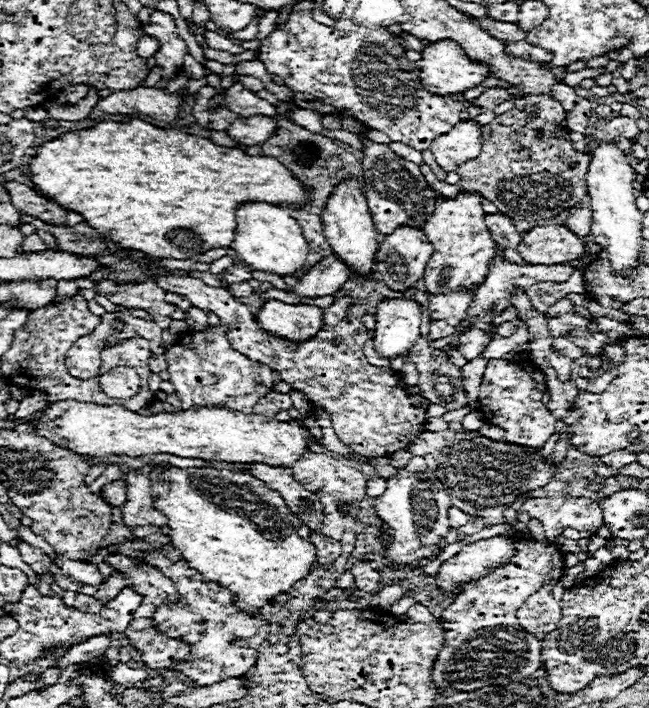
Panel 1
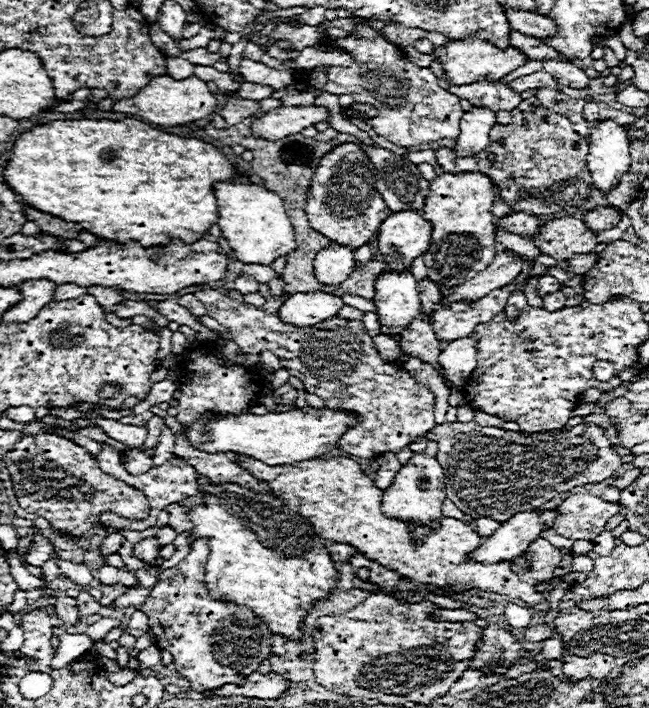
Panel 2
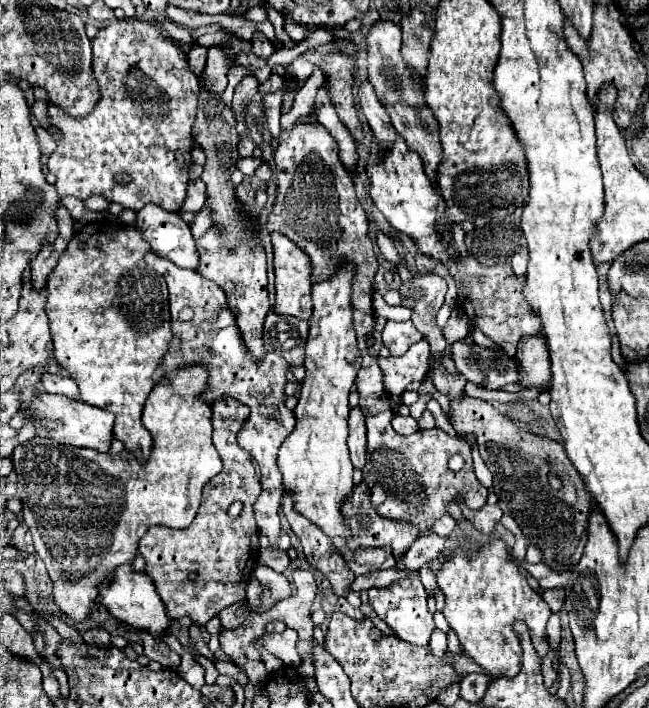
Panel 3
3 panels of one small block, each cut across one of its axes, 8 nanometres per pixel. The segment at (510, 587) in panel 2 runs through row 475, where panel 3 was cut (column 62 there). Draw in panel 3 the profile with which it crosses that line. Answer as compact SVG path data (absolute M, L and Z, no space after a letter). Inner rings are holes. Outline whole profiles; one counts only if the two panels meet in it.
M112 220L84 224L74 234L48 278L46 304L56 362L76 380L80 388L80 400L116 416L114 438L124 442L126 450L130 450L138 460L146 460L152 450L152 436L146 428L142 428L140 416L148 394L156 386L154 372L158 362L172 340L168 288L162 276L142 260L146 252L150 252L150 244L142 240L142 234L134 226L116 224ZM74 240L80 246L72 246Z

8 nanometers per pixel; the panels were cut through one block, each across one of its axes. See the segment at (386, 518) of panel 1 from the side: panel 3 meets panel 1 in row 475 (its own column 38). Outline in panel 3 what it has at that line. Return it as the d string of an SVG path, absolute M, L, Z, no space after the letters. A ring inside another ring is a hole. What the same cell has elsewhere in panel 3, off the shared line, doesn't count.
M24 388L22 392L22 406L34 408L34 424L36 434L44 438L58 440L66 446L80 446L80 448L92 448L96 452L108 452L110 444L114 440L114 416L112 412L94 408L82 400L68 400L58 394L34 394L32 388Z

